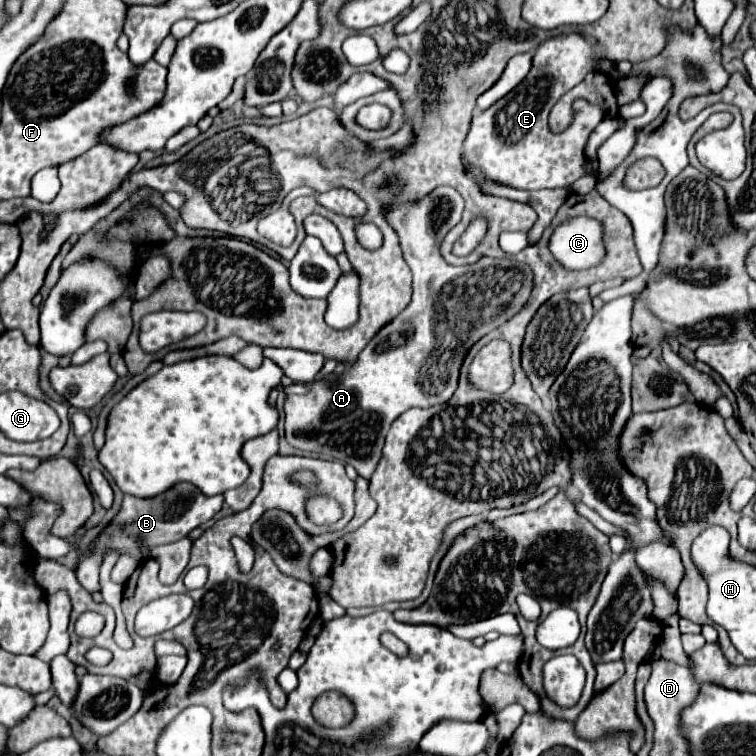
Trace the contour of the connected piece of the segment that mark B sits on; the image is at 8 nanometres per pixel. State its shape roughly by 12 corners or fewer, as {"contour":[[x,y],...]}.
{"contour":[[191,483],[139,499],[119,513],[77,563],[77,581],[99,589],[103,559],[183,539],[207,523],[223,495]]}

